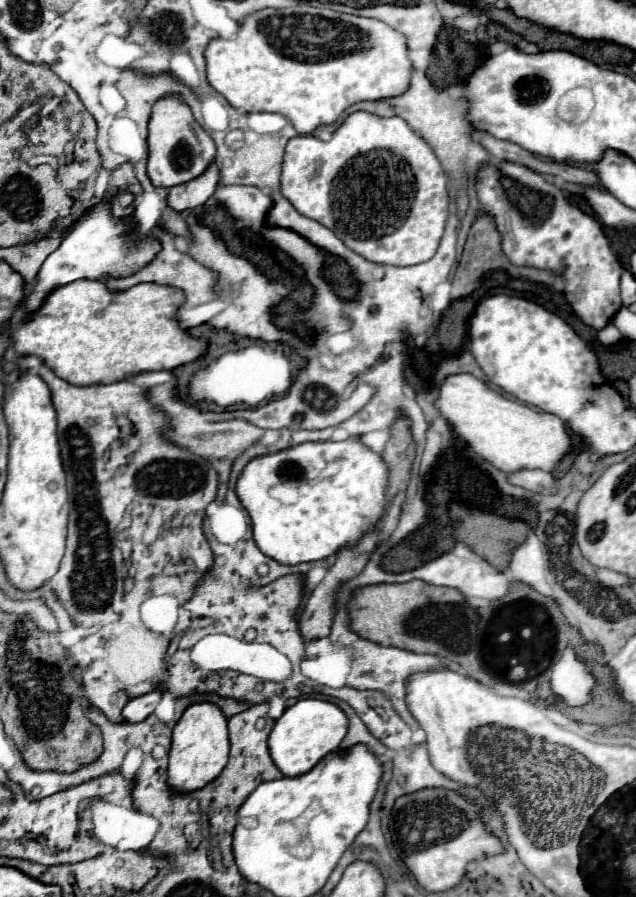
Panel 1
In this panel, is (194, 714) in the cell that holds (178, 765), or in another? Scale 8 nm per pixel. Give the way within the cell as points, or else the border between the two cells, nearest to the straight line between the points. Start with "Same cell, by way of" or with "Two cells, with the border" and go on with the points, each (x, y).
Same cell, by way of (175, 754)

